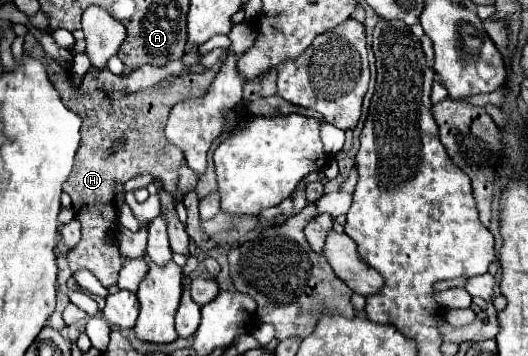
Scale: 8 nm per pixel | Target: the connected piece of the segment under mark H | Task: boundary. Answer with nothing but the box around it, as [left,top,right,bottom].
[24,31,226,285]

